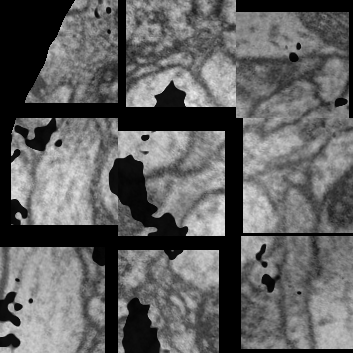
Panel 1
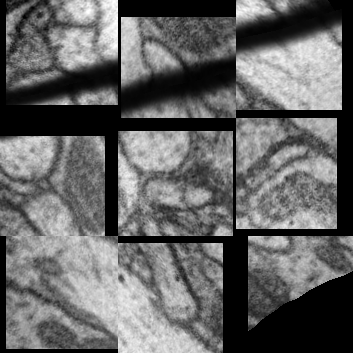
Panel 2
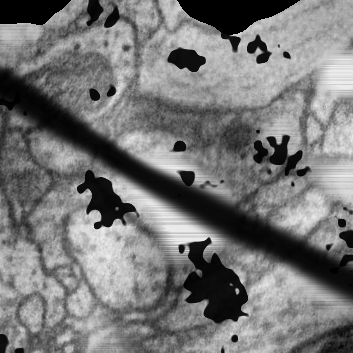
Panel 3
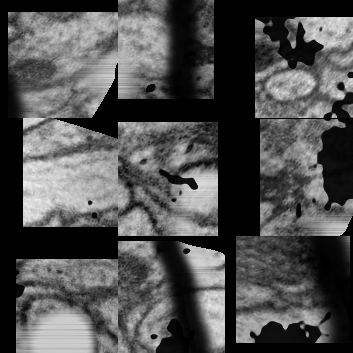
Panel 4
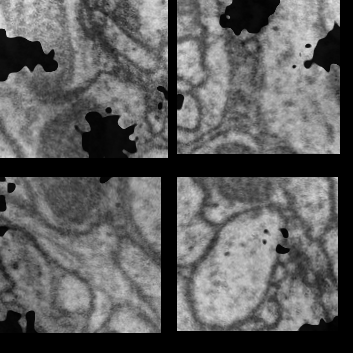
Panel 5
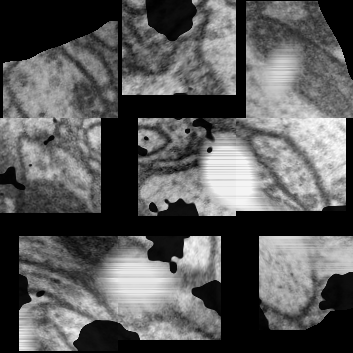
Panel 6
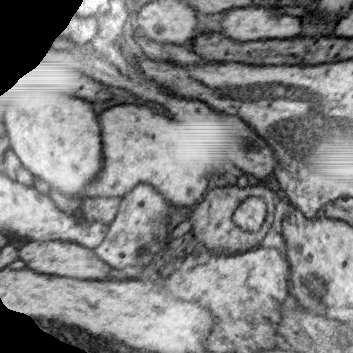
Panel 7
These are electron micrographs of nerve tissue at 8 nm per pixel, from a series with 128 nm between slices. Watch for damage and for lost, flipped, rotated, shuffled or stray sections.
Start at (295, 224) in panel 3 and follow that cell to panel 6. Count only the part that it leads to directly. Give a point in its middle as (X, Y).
(175, 81)

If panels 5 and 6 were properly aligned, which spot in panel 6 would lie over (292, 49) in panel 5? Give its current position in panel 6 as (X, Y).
(219, 24)

